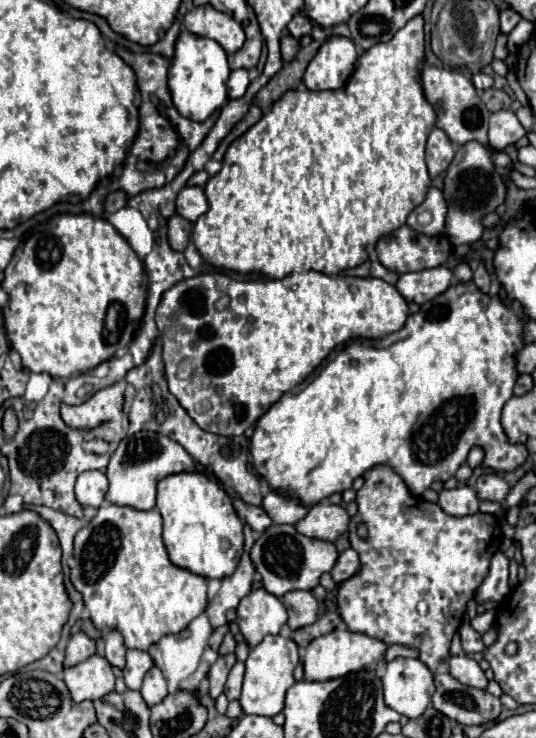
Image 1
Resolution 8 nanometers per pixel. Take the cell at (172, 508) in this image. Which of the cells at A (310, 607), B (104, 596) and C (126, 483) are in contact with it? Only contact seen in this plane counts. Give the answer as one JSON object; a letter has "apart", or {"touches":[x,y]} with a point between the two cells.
{"A":"apart","B":{"touches":[167,550]},"C":{"touches":[167,475]}}

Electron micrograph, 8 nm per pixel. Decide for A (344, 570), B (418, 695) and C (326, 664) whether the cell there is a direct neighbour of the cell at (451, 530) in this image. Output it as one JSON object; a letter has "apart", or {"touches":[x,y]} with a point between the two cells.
{"A":{"touches":[357,569]},"B":{"touches":[425,665]},"C":{"touches":[364,634]}}

